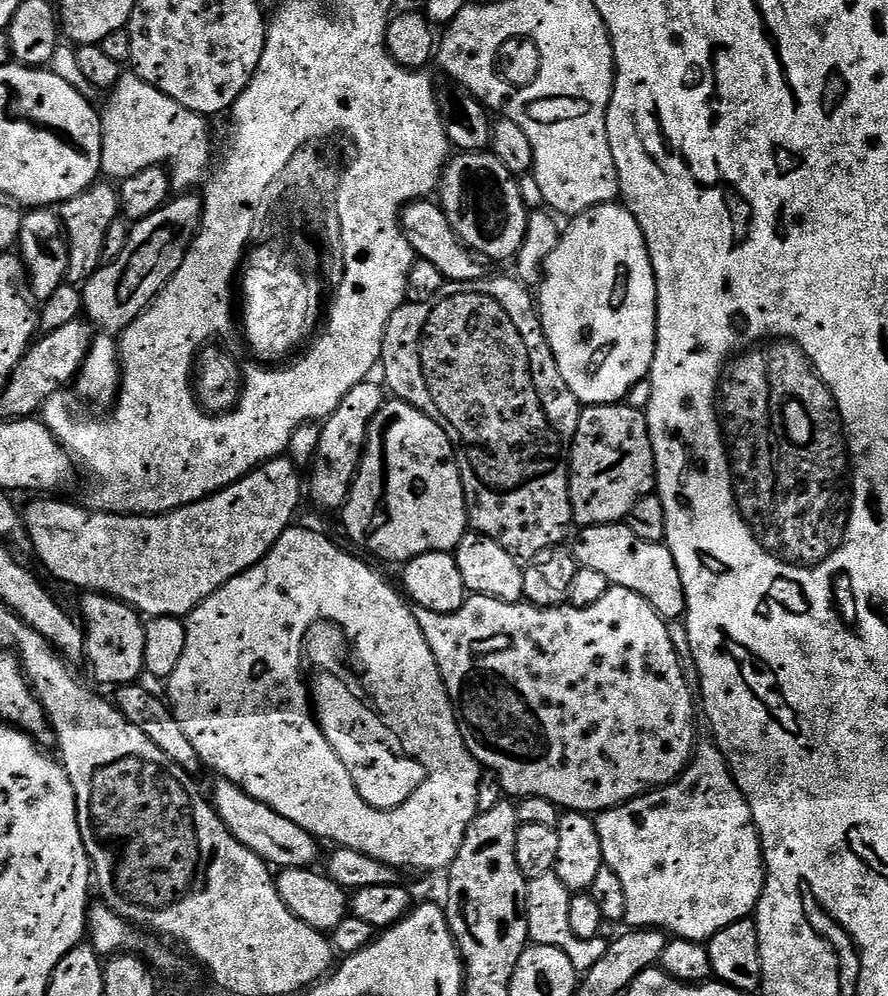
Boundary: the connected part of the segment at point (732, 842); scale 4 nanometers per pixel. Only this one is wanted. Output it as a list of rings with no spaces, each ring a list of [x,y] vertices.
[[[701,743],[695,749],[687,768],[671,784],[645,792],[642,796],[635,796],[617,808],[607,808],[605,812],[599,813],[595,817],[598,838],[602,842],[604,863],[607,868],[614,870],[614,874],[618,874],[618,878],[622,882],[622,891],[626,894],[626,914],[623,923],[629,929],[659,928],[661,932],[682,940],[707,942],[712,939],[714,934],[718,934],[718,930],[739,920],[747,920],[756,911],[756,903],[760,901],[760,895],[764,889],[764,852],[760,849],[760,835],[756,833],[756,824],[752,820],[750,806],[746,802],[742,790],[738,790],[736,780],[732,777],[732,771],[728,769],[728,759],[722,755],[715,743],[703,744]]]

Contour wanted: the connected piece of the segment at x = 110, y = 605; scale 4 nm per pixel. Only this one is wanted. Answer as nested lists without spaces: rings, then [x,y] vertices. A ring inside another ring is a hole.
[[[88,594],[83,598],[78,616],[84,630],[86,660],[92,663],[93,674],[111,686],[137,683],[146,670],[146,630],[141,613],[114,596]]]

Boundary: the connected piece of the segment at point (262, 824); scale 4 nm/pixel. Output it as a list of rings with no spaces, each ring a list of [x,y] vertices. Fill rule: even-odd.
[[[220,778],[210,791],[210,803],[215,808],[220,820],[230,830],[230,834],[246,846],[258,859],[273,869],[282,868],[312,868],[315,860],[321,859],[321,841],[302,830],[298,822],[290,822],[290,818],[282,818],[270,806],[258,802],[250,794],[246,794],[234,782]]]

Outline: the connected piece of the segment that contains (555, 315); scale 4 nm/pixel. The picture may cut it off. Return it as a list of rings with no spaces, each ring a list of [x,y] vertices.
[[[620,202],[599,204],[593,208],[587,208],[580,215],[571,217],[567,224],[568,229],[566,226],[561,231],[557,248],[544,262],[543,280],[538,287],[540,324],[544,327],[544,337],[548,340],[548,345],[554,354],[556,365],[566,382],[566,386],[570,386],[570,390],[576,395],[581,405],[619,404],[627,397],[628,392],[634,386],[638,386],[638,382],[649,379],[654,362],[654,350],[656,349],[656,275],[652,269],[648,247],[638,222]]]

